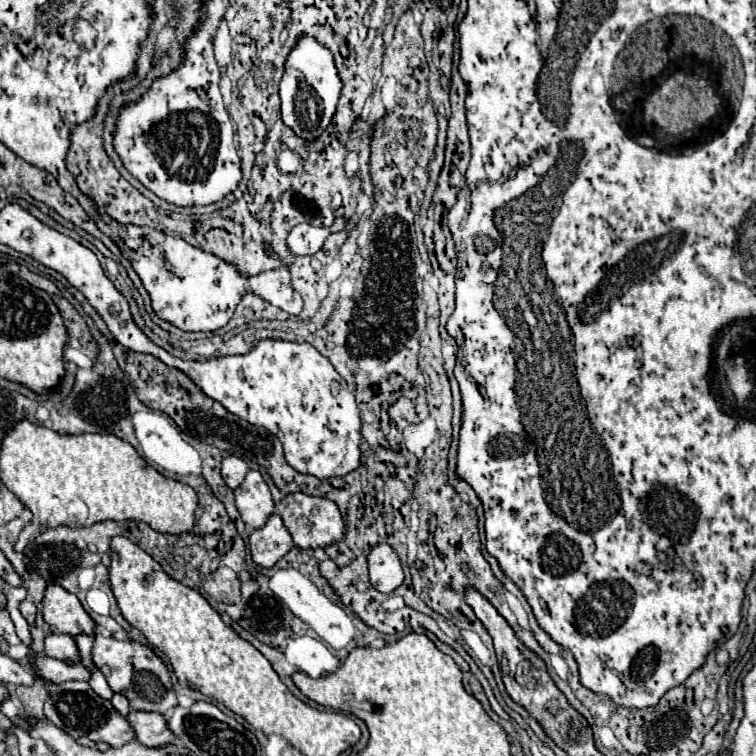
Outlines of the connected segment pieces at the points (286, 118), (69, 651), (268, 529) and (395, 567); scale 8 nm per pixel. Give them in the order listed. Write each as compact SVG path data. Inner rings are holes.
M312 37L298 39L296 47L288 55L284 77L280 81L280 113L284 125L290 127L302 141L316 141L316 137L320 137L334 117L340 91L342 81L338 77L332 53Z
M50 633L46 637L46 655L60 661L80 663L80 651L76 647L76 641L64 633Z
M270 515L266 525L250 535L252 559L266 569L272 569L292 549L292 545L292 537L278 515Z
M386 543L370 551L368 567L370 567L370 583L382 593L392 593L392 589L400 587L404 581L400 559L394 553L394 549Z

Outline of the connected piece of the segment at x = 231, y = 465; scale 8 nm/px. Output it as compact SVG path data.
M230 455L222 461L222 477L230 489L236 489L244 481L246 473L248 473L248 465L242 459Z

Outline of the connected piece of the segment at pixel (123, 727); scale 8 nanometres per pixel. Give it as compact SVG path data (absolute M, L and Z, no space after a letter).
M68 681L60 685L50 685L50 699L44 705L46 719L72 735L74 739L88 735L92 741L104 741L110 747L122 747L124 743L132 741L132 725L130 721L120 715L114 705L102 697L98 697L92 687L84 681Z

